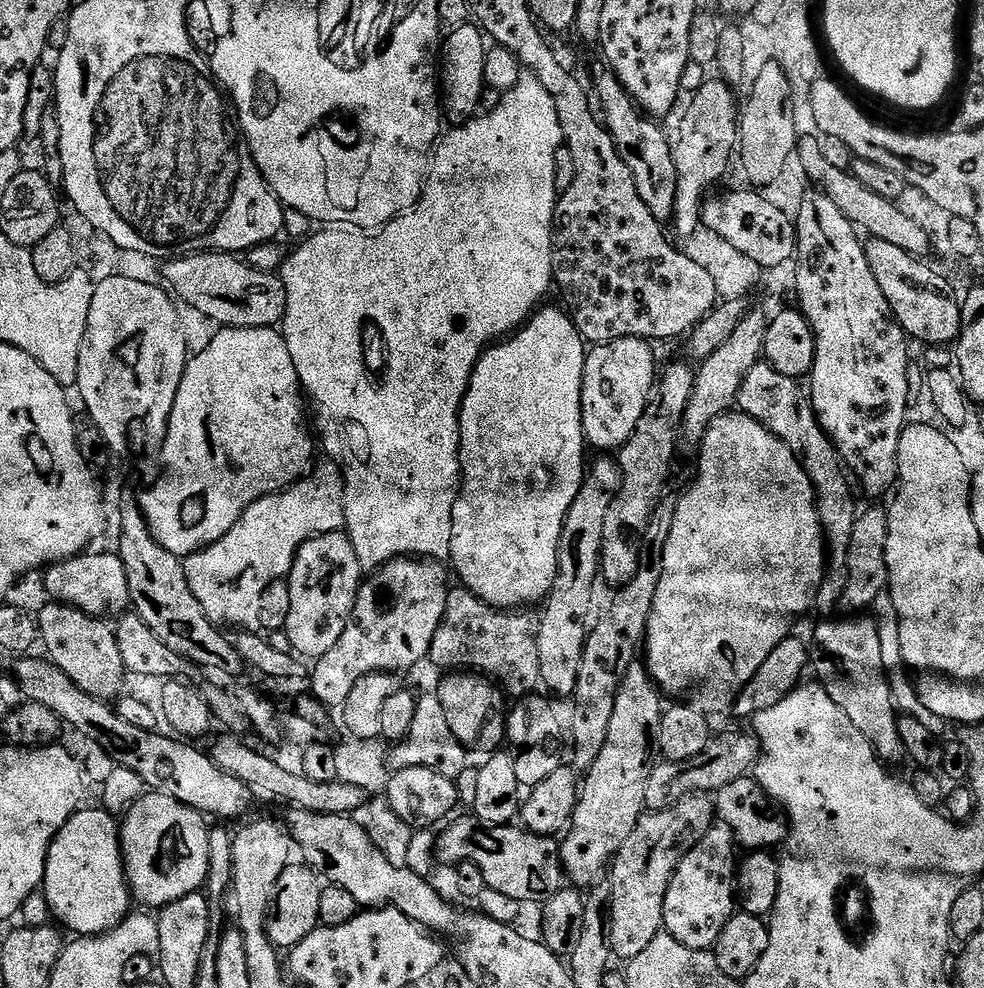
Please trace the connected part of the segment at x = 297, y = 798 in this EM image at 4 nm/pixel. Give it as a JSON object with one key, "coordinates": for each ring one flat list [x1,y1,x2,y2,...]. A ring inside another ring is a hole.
{"coordinates":[[226,734,225,737,216,741,210,757,213,763,224,773,232,778,237,778,251,792,255,801,272,801,273,798,286,802,299,811,320,813,323,816,350,816,358,808,370,802,369,793,358,786,346,784,339,781,332,783,318,783,308,780,297,771,290,772,282,765,273,762,272,759,256,754,250,747,244,746,240,738,234,734]]}

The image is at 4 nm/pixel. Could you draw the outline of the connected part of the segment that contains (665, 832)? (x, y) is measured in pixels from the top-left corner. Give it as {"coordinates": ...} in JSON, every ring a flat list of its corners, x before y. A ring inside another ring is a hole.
{"coordinates":[[708,794,687,796,661,812,648,812,630,830,630,838,622,842,610,865,612,919,608,922,608,944,617,961,630,962,654,942,664,926,666,890,682,862,682,858,717,823,716,806]]}

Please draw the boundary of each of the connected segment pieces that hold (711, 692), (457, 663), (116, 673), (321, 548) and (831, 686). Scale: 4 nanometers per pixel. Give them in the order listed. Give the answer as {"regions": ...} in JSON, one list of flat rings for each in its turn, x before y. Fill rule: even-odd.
{"regions":[[[729,410,724,415,714,418,714,422,704,433,700,451,700,473,696,481,688,488,688,493,676,501,674,526,670,529,670,538,666,538,666,550,662,558,662,576,658,578,658,590,654,594,654,604,648,615,648,631,646,633,646,648,648,644,648,660,646,667,649,675,661,693,676,698,684,698,687,692,697,692,704,700,712,704,731,705,739,696,740,691,758,674,758,666,770,658,774,646,778,642,789,639,792,623,809,607,813,607,816,593,824,581,826,571,826,541,824,527,820,524,820,514,816,509,816,492,812,489,806,470,800,465,800,460,792,453,790,446,766,430,757,420,751,420,739,410]],[[456,586,448,593,446,614,434,634,434,642,430,646,428,660,446,670,475,670,488,680,495,682,509,697,519,698,537,691,541,683,540,663,538,662,538,642,535,638,520,640,516,632,512,632,512,620,508,614,501,614,484,600,479,600,473,592,463,586]],[[48,602,48,605,38,612,38,636,47,659,66,674,86,694,105,702,112,702,125,691,124,663,122,653,118,651,116,634,111,623,103,619,88,616,82,610,72,608,69,604]],[[338,531,307,540,298,550,286,581,290,592,290,612,283,631,287,632,290,638,293,653,300,658,324,656,330,650,334,650,334,642,342,638,342,630,346,630,346,622,350,618,362,583,362,569,358,562,358,554,354,554,354,546,348,535,343,531]],[[848,618,852,620,840,620,837,624,820,624,816,628,816,648,814,644,814,655,810,660,810,668,814,673,816,671,815,679,818,681,819,687,822,687,826,690,826,694,832,700,832,705,836,707,837,713,842,717,845,716,846,719,849,720,850,723,853,724,854,727,857,728,858,731,861,732,862,735,865,736,866,739,872,743,872,748,877,752,875,755,879,757,881,761,889,762,888,760,896,760,898,758,901,759,905,755,905,750,902,744,902,738,899,737,899,719,898,719,898,709,895,702,892,700,891,694,891,686,888,685,888,676,886,670,883,668,882,662,882,649,881,649,881,641,878,636,878,626,876,622,872,618,867,618,867,620,860,620,864,618]]]}

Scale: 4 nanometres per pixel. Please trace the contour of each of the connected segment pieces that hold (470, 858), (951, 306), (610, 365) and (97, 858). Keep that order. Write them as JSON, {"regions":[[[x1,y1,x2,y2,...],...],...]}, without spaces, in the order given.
{"regions":[[[475,818,455,820,447,825,449,828,444,833,436,836,434,856,439,863,441,860,451,866,470,863,478,866,493,893,496,891,508,900,521,900,524,904,542,906,560,892,560,844,553,837,537,836,520,826,490,828]],[[869,239,864,253,878,278,878,287,886,294,890,306,900,327,913,341,921,340,924,346,948,346,960,334,960,305,958,292,948,285,944,276,939,276,930,265,919,256,912,256,902,246,893,246,890,242]],[[626,338,595,345,585,355,580,409,589,447,614,452,636,432,658,376,651,348,647,341]],[[84,806,77,810,48,847,42,891,48,900,52,916,60,919,70,931,76,932,72,934,77,937,102,936,119,926,130,914,130,907,128,908,130,893,128,880,124,876,124,857,120,854,117,817,100,806,96,808]]]}

